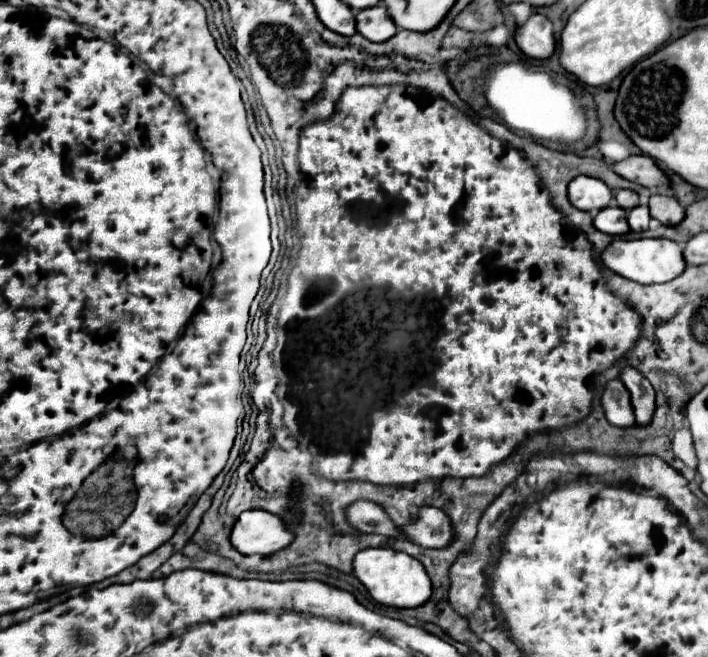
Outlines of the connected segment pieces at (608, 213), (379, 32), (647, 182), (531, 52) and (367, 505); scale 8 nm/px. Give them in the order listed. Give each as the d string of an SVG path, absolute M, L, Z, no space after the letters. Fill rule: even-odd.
M604 207L594 217L594 225L598 227L598 231L604 231L608 235L626 235L630 231L626 211L620 207Z
M378 3L356 13L356 31L368 41L382 43L396 33L396 25L392 23L392 19L388 19L384 3Z
M648 155L626 157L624 161L614 163L612 169L620 177L624 177L628 181L634 181L642 187L666 187L668 185L666 175L656 167L656 163ZM626 173L634 173L634 175L626 175Z
M532 13L522 25L516 27L514 41L518 49L532 59L546 59L554 53L556 47L552 23L540 13Z
M354 501L344 511L348 523L356 527L360 533L378 533L386 537L400 537L400 531L396 531L396 525L388 519L384 509L372 501Z

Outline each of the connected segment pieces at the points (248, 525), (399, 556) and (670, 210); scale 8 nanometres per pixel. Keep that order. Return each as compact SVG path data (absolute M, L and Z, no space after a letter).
M244 511L230 533L230 543L242 555L272 555L292 543L294 535L278 515Z
M362 549L356 553L352 563L352 575L372 593L372 597L382 605L392 607L418 607L426 603L432 595L432 583L418 559L394 549Z
M652 195L650 197L650 215L664 225L678 225L684 219L684 209L670 195Z

